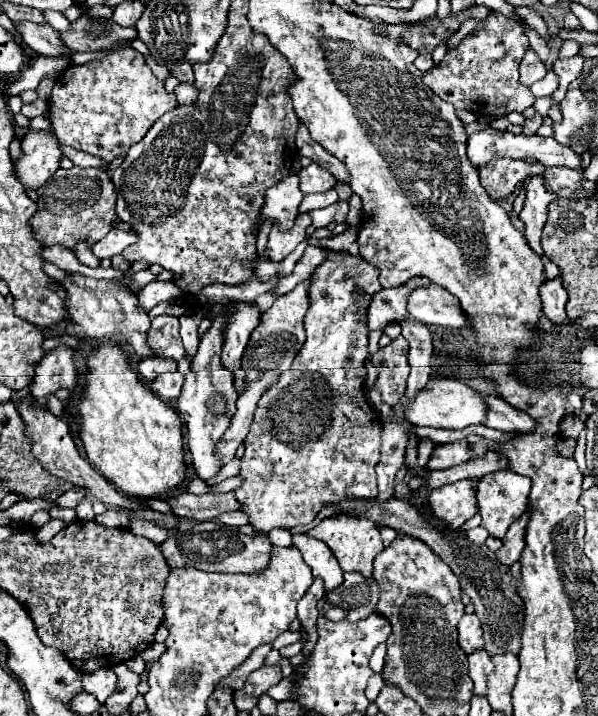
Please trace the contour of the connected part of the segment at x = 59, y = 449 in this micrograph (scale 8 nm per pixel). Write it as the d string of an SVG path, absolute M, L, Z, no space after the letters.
M30 398L24 400L24 404L20 406L20 416L24 418L28 430L26 434L30 436L30 442L32 442L32 454L40 460L40 464L54 476L62 478L62 480L68 480L72 482L74 486L80 486L80 488L86 488L92 492L92 496L96 496L102 504L106 506L116 506L116 508L122 508L122 510L128 510L128 512L134 512L134 514L140 514L140 518L148 520L148 522L156 522L156 526L160 528L166 528L166 530L176 530L178 528L178 516L174 516L174 512L154 512L150 510L146 504L140 504L136 500L130 500L128 496L120 494L106 478L102 478L92 466L90 462L80 456L72 436L70 436L70 430L68 430L68 424L62 420L62 418L56 418L52 412L48 412L46 408L32 408L32 402Z

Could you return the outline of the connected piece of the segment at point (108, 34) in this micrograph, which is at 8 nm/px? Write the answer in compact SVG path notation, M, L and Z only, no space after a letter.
M84 12L76 22L72 22L72 30L68 30L68 34L60 34L58 38L70 50L70 54L76 54L88 50L104 50L116 40L132 40L136 38L136 30L118 26L112 20L92 18Z

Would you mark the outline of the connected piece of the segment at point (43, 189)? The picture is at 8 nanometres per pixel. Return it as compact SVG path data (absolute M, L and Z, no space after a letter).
M72 166L70 170L58 168L56 174L38 188L38 210L32 218L32 228L44 246L62 244L64 248L74 250L76 244L84 240L92 248L114 228L116 222L120 222L114 208L116 192L106 170L78 166Z

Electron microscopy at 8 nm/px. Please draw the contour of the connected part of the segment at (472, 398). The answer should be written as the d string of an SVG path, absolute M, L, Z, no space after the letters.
M442 378L442 380L430 380L426 388L420 390L420 394L412 398L412 402L408 402L408 406L404 408L404 416L408 418L408 422L412 422L412 426L466 428L470 424L480 424L486 416L486 410L488 406L480 398L480 394L476 394L476 390L468 388L462 382Z

